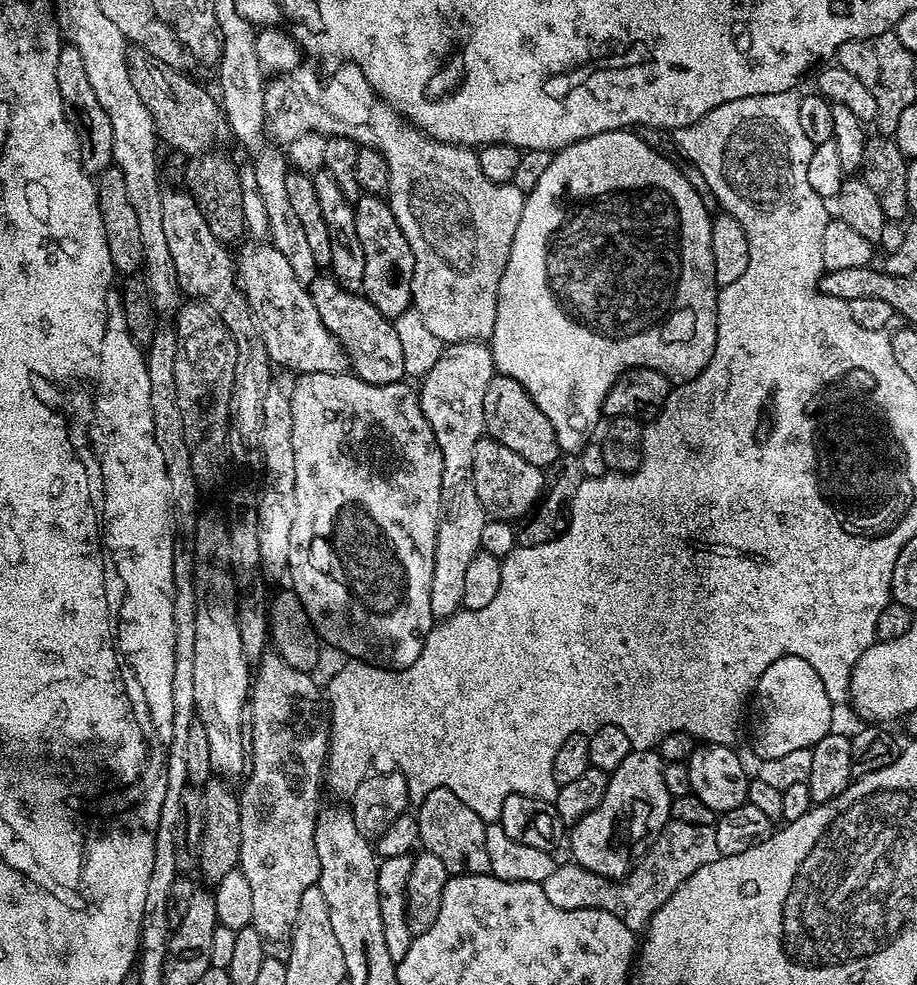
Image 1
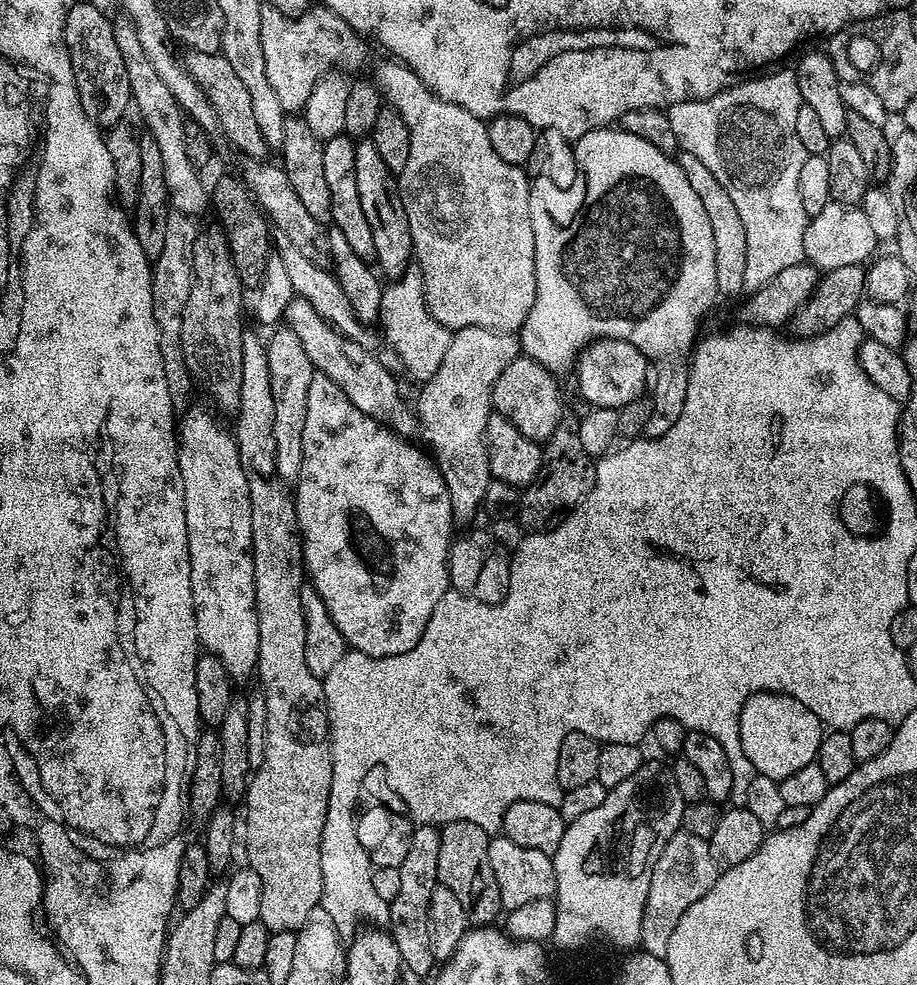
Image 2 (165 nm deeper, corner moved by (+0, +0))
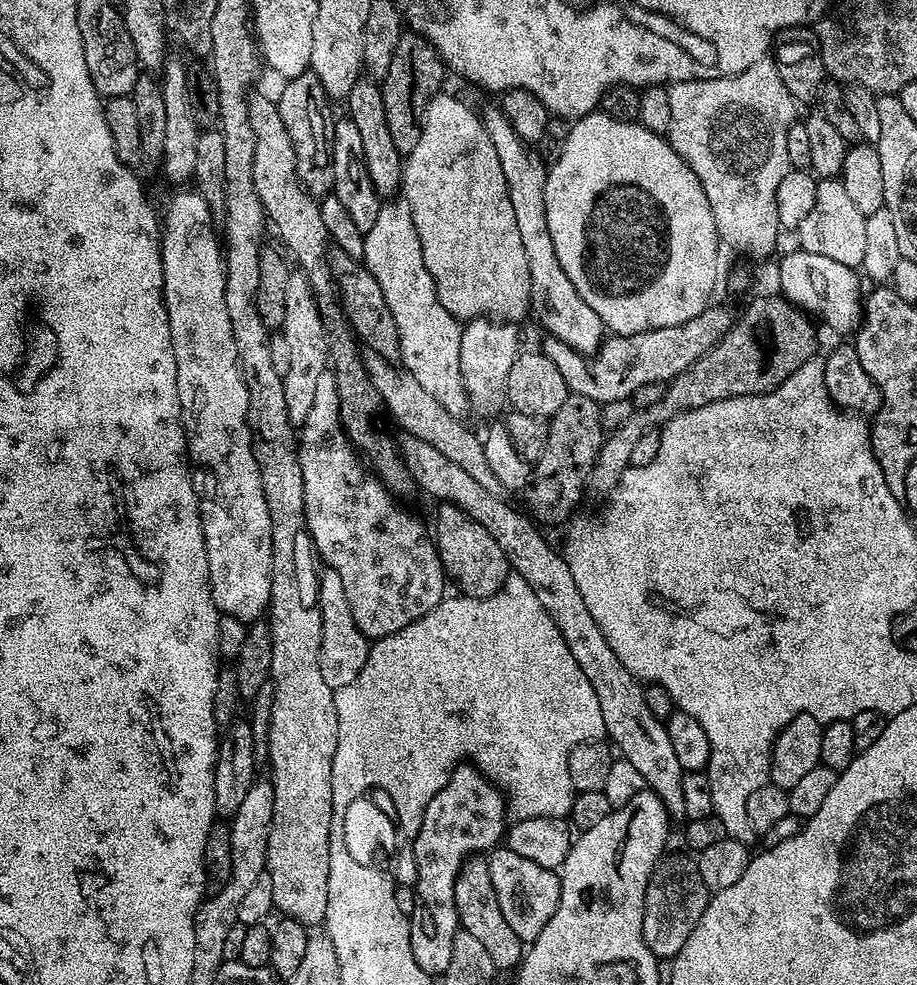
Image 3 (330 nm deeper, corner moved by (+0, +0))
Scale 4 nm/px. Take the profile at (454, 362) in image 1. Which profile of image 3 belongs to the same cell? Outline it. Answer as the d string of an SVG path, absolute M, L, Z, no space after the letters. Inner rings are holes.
M491 318L469 320L462 327L462 382L466 386L468 403L473 413L480 416L496 416L505 411L508 395L510 366L520 357L520 332L515 323Z

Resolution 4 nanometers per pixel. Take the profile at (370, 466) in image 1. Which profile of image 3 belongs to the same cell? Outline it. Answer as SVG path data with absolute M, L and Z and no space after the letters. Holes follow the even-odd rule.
M325 370L318 378L314 406L310 414L306 414L306 422L298 428L298 447L304 513L308 532L312 536L312 547L327 567L338 570L342 586L346 589L346 598L350 602L350 614L354 614L354 622L358 622L358 630L362 630L362 634L369 638L389 636L434 610L434 606L438 606L438 602L446 596L446 577L435 539L429 529L428 532L424 529L418 517L411 516L406 509L395 504L397 501L393 493L365 467L356 449L348 441L348 435L340 424L336 375L330 370Z

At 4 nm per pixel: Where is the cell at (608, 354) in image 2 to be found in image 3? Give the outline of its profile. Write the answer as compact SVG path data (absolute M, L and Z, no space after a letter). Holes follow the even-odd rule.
M492 106L482 112L484 129L490 134L490 142L494 142L494 150L498 150L498 162L502 162L502 174L506 174L506 182L510 190L510 206L514 206L514 219L518 222L518 234L522 238L522 246L526 250L526 267L530 270L531 315L540 319L540 324L547 335L566 342L574 350L591 354L596 352L606 339L606 329L602 318L586 306L586 298L574 290L574 282L562 270L562 262L558 262L558 254L554 250L554 242L550 239L550 226L546 226L546 198L544 187L548 177L548 168L540 153L524 143L518 134L514 134L514 126L506 122L499 107Z

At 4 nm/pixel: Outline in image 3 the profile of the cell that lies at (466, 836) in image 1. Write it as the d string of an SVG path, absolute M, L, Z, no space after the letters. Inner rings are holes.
M476 854L465 859L454 882L454 906L463 931L474 934L474 939L490 954L493 969L515 969L522 959L522 945L518 934L510 930L506 918L502 918L502 906L498 906L498 894L494 894L494 882L490 882L487 859Z

